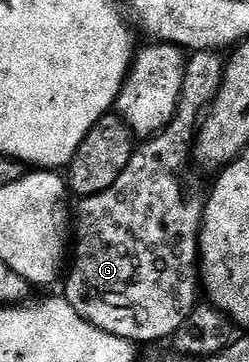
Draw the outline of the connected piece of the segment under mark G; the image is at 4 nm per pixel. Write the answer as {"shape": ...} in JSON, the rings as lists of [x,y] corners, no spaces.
{"shape":[[[196,50],[187,59],[187,67],[185,68],[185,80],[181,88],[181,96],[179,97],[179,107],[173,116],[173,120],[168,124],[167,129],[160,130],[159,133],[146,139],[136,149],[135,155],[129,160],[129,164],[125,168],[125,172],[121,172],[121,176],[117,176],[117,184],[113,184],[113,188],[105,188],[105,192],[97,192],[97,196],[89,196],[82,199],[78,203],[79,211],[73,214],[73,257],[69,262],[69,269],[65,274],[65,282],[67,278],[67,291],[65,297],[67,303],[77,311],[86,322],[92,322],[97,328],[101,328],[105,332],[109,332],[113,336],[121,336],[125,340],[142,344],[142,342],[159,342],[170,339],[172,334],[177,332],[177,328],[181,328],[181,324],[185,324],[187,317],[195,311],[197,303],[201,298],[201,271],[199,268],[199,233],[203,227],[203,208],[204,203],[199,202],[193,195],[187,194],[187,190],[183,187],[183,169],[193,162],[193,147],[195,145],[195,135],[201,125],[201,119],[206,115],[210,105],[214,102],[217,92],[223,83],[223,71],[225,69],[225,58],[222,53],[214,50]]]}

